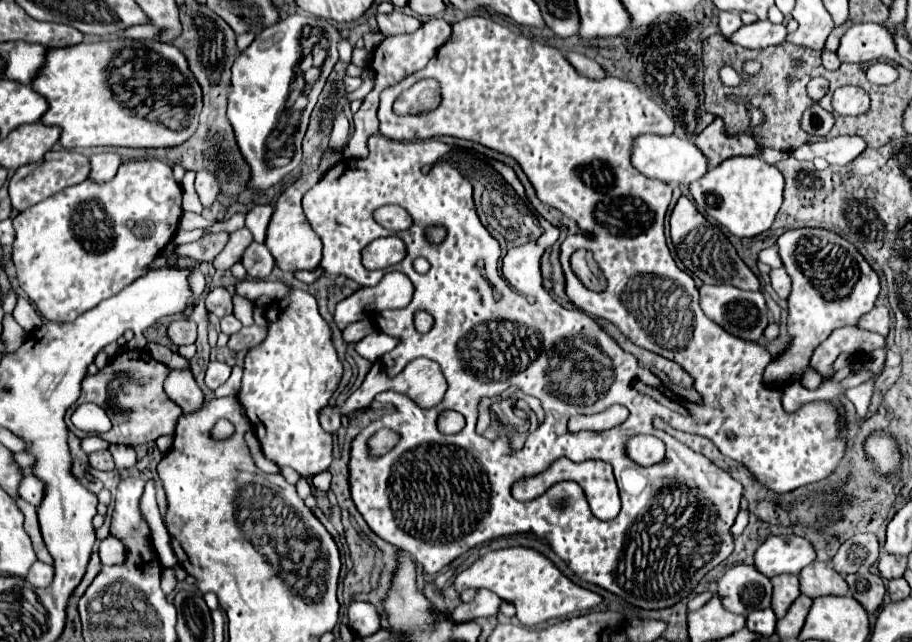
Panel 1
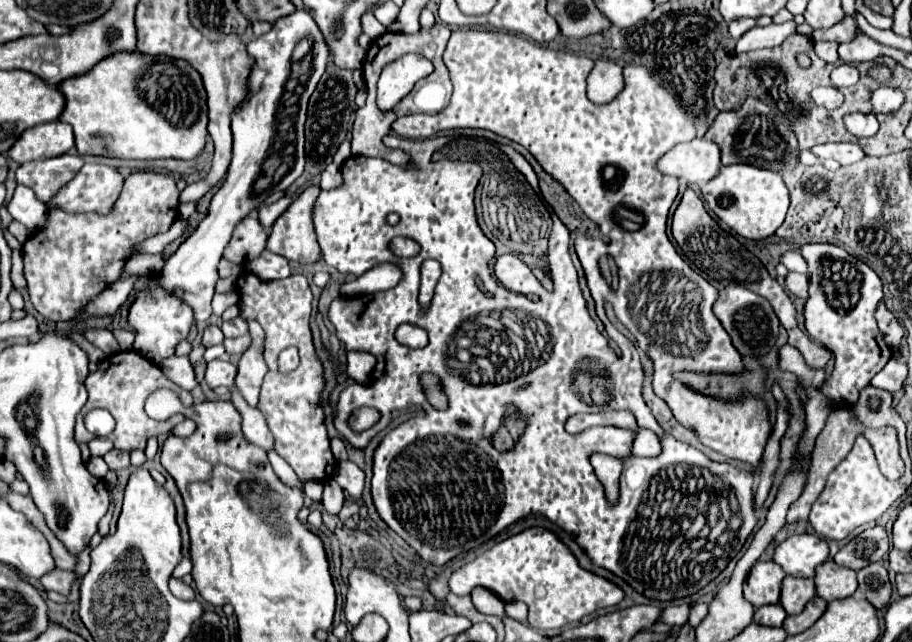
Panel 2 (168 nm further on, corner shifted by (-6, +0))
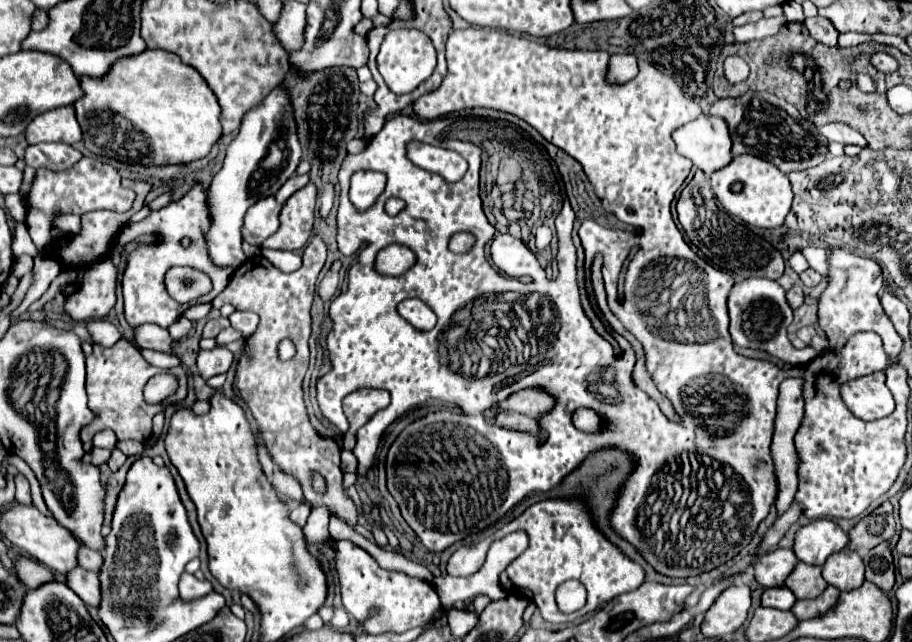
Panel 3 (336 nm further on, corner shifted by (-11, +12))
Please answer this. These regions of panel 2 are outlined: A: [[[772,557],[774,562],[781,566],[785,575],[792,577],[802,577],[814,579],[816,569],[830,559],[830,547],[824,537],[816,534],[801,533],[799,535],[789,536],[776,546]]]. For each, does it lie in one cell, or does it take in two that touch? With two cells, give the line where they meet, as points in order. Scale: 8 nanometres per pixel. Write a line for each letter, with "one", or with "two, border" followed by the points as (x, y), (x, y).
A: one

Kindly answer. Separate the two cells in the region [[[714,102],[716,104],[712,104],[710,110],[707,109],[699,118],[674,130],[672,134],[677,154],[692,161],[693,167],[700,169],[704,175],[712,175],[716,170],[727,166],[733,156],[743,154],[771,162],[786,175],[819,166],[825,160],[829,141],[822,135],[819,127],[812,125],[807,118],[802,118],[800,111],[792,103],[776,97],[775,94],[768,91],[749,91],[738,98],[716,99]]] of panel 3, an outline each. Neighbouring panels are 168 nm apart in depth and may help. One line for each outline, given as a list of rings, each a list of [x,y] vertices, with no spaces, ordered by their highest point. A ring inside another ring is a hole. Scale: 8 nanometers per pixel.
[[[749,91],[738,98],[716,99],[714,102],[716,104],[712,104],[712,108],[707,109],[707,112],[709,115],[724,119],[728,125],[733,156],[743,154],[756,156],[761,160],[771,162],[786,175],[789,172],[819,166],[825,160],[829,141],[822,135],[819,127],[812,125],[807,118],[802,118],[800,111],[792,106],[792,103],[776,97],[775,94],[768,91]]]
[[[706,111],[689,124],[674,130],[672,139],[674,140],[677,154],[692,161],[693,167],[700,169],[707,176],[712,175],[720,168],[724,168],[733,159],[728,125],[726,125],[724,119],[709,115]]]

